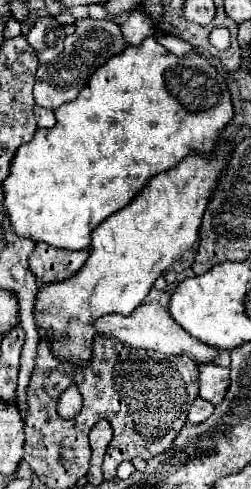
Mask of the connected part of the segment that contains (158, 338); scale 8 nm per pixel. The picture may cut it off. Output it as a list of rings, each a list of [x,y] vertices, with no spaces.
[[[150,302],[150,304],[142,304],[138,306],[130,316],[124,314],[108,314],[102,316],[100,320],[96,320],[94,324],[98,334],[108,334],[132,348],[144,348],[144,350],[160,350],[164,354],[182,354],[192,358],[196,364],[200,362],[212,362],[214,356],[218,354],[216,348],[210,348],[202,342],[198,342],[196,338],[192,338],[190,334],[186,334],[168,314],[166,308],[162,308],[158,302]]]

